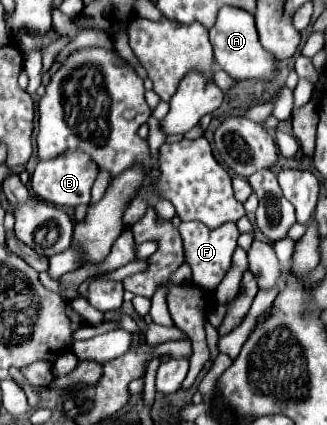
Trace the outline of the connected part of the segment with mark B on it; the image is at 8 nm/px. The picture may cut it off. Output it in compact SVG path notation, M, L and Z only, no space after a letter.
M69 151L65 155L59 155L51 161L43 161L37 165L33 177L31 177L31 187L37 197L41 197L47 203L53 203L57 207L77 207L77 205L87 205L91 199L91 187L97 177L97 165L91 163L91 157L83 151Z

